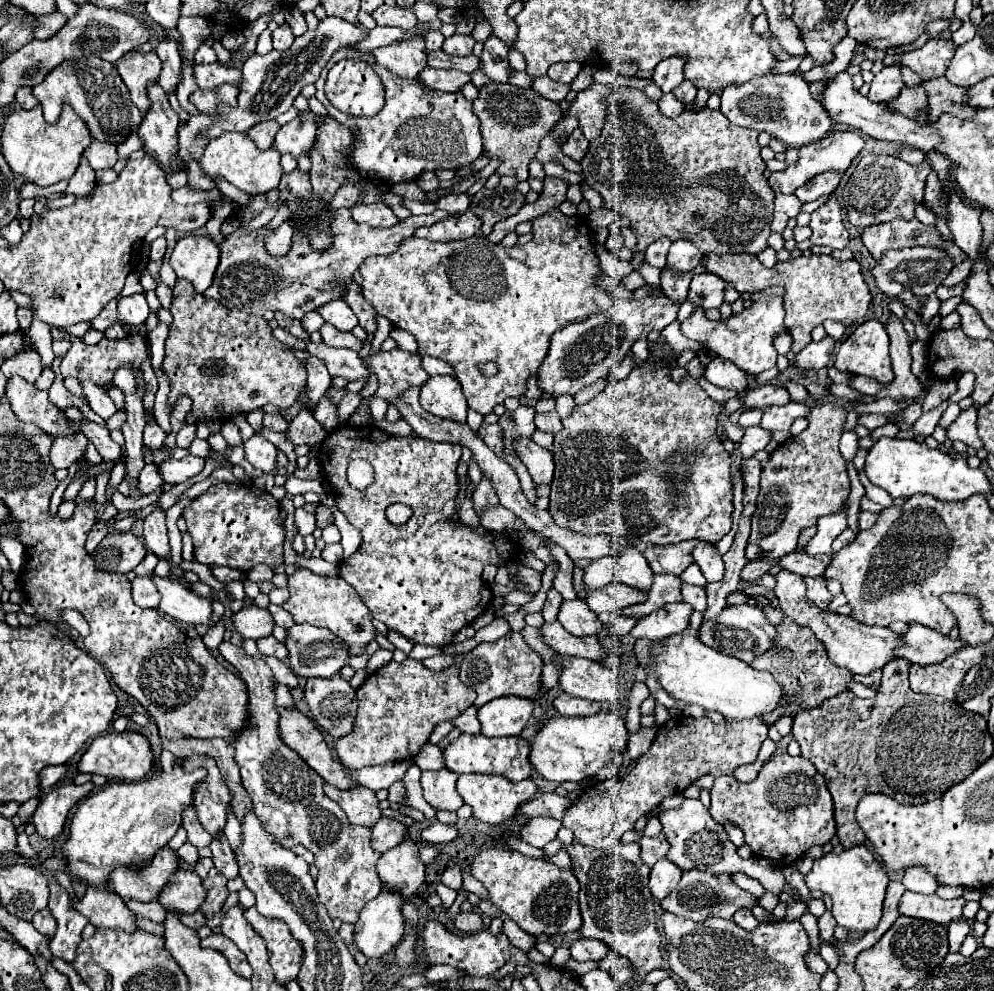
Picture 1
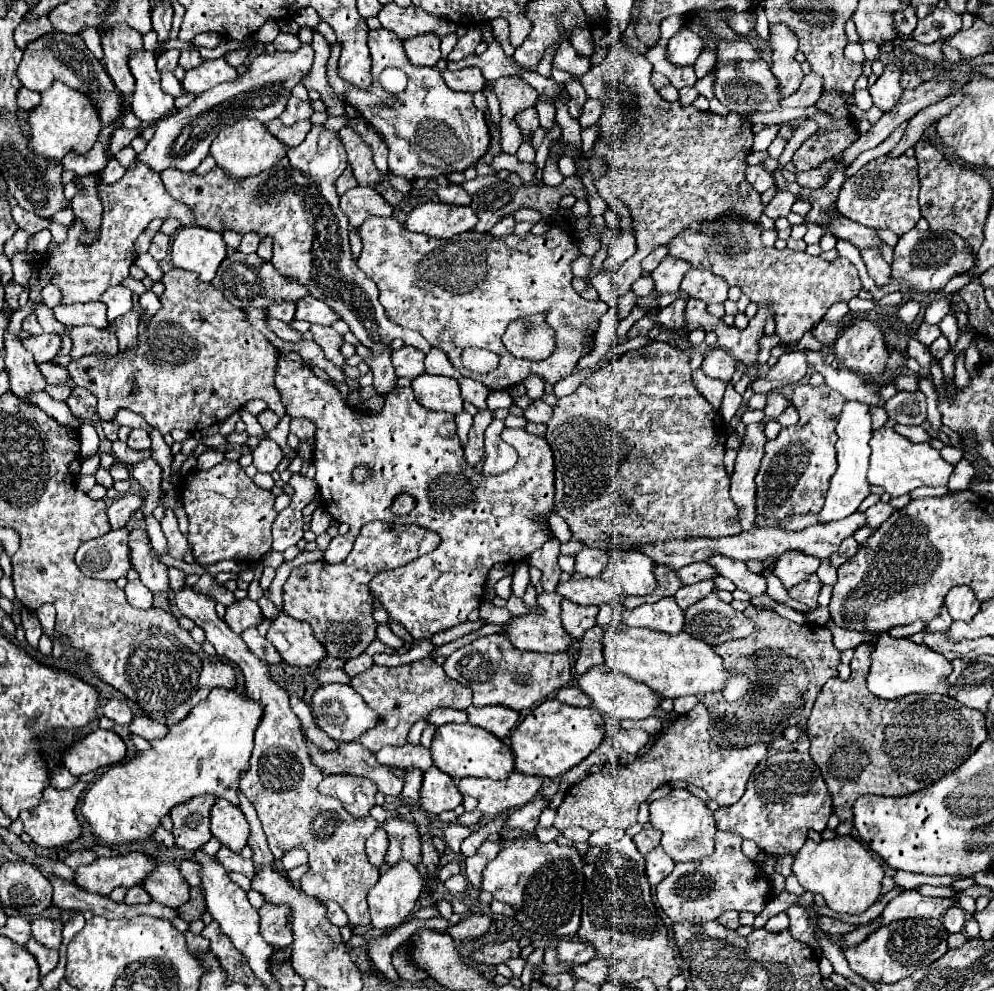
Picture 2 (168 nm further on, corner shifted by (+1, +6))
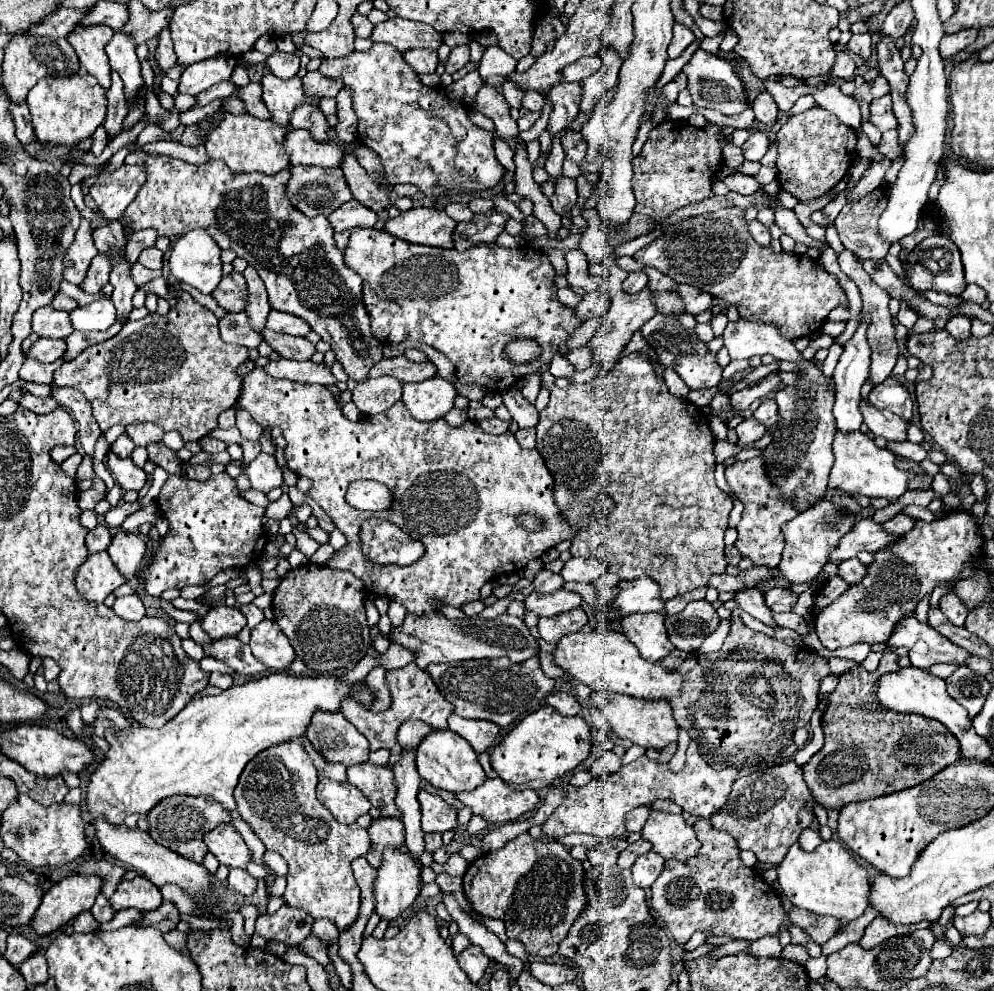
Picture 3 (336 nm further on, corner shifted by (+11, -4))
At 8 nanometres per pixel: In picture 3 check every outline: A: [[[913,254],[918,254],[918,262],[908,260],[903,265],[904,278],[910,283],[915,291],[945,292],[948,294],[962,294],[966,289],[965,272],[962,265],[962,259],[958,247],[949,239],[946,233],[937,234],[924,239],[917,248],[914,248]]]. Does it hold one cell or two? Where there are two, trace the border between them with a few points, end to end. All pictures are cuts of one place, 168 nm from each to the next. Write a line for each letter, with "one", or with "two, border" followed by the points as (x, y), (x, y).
A: one

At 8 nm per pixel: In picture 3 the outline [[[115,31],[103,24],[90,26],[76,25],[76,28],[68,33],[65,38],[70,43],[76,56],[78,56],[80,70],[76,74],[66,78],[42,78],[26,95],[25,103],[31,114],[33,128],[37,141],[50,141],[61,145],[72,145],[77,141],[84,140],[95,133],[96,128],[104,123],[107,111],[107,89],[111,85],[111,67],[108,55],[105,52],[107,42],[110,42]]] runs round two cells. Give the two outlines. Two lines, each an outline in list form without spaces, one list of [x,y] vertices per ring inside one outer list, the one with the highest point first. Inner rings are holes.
[[[103,24],[76,25],[76,28],[65,36],[78,56],[80,70],[94,76],[102,89],[109,89],[111,85],[111,67],[105,47],[114,33],[115,31]]]
[[[85,70],[66,78],[42,78],[26,95],[25,103],[31,114],[37,141],[72,145],[95,133],[104,123],[107,111],[107,89]]]

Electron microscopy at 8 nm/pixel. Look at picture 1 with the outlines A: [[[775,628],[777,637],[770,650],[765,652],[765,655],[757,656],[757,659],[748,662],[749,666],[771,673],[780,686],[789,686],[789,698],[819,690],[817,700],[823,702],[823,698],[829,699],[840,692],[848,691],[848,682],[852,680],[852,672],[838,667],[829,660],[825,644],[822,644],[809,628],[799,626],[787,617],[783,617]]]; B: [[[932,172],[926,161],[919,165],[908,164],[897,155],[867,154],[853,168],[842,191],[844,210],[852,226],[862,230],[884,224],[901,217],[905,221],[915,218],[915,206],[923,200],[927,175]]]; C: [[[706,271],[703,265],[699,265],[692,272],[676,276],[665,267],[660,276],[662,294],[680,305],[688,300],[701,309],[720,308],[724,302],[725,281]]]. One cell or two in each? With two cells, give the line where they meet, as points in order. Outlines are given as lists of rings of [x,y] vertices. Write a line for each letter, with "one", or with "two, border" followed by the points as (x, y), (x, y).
A: one
B: one
C: two, border (705, 272), (697, 272), (690, 279), (686, 299)

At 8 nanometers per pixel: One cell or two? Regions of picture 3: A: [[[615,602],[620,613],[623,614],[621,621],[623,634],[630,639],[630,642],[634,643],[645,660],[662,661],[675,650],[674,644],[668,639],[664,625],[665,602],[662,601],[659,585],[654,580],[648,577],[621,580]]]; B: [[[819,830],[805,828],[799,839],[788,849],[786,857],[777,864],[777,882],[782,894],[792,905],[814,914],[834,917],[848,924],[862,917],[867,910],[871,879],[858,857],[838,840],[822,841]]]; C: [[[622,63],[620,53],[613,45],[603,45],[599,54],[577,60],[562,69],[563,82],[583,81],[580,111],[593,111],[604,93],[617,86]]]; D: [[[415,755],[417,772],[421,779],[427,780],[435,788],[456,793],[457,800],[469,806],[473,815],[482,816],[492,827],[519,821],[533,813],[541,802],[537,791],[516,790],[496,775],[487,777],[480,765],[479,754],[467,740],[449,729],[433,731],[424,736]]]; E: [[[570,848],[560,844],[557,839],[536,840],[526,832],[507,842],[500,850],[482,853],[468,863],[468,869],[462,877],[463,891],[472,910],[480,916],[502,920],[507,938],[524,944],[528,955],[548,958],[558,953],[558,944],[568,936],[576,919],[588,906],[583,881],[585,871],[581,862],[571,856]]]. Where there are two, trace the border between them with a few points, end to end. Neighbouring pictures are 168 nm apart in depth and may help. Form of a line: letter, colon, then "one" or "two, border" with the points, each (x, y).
A: two, border (664, 615), (652, 611), (636, 612), (623, 616)
B: two, border (797, 841), (808, 851), (823, 841)
C: two, border (599, 54), (602, 65), (593, 74), (582, 80)
D: two, border (487, 777), (473, 789), (456, 793)
E: one

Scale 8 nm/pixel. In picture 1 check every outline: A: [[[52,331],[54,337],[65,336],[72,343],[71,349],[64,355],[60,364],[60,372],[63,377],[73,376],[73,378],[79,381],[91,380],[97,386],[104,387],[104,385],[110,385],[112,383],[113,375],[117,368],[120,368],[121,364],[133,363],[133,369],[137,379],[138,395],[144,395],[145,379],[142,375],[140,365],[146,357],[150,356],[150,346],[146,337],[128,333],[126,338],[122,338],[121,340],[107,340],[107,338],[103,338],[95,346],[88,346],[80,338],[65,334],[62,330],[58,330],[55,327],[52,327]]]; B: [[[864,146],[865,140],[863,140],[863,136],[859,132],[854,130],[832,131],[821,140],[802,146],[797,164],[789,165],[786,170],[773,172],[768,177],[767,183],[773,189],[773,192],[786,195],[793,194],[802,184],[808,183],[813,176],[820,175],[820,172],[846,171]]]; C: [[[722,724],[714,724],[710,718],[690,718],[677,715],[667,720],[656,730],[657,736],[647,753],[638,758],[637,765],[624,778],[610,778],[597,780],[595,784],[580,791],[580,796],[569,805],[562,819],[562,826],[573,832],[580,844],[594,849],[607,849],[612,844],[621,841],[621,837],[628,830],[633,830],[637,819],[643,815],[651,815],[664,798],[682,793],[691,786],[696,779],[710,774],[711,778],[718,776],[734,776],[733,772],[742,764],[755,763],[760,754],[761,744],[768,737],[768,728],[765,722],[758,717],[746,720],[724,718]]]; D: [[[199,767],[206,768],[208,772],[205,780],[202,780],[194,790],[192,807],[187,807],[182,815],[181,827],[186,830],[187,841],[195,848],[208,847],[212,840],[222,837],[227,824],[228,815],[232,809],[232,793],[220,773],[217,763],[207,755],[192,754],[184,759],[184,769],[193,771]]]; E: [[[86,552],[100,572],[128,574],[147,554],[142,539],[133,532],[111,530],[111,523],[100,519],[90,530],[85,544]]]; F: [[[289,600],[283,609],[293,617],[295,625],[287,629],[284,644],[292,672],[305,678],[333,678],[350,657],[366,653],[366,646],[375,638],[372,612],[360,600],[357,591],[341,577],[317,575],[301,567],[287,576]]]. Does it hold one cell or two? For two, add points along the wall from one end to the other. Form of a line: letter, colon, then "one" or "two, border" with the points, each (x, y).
A: one
B: one
C: one
D: two, border (192, 807), (195, 809), (201, 825), (210, 833), (213, 839)
E: two, border (111, 530), (99, 542), (90, 553)
F: two, border (295, 624), (308, 622), (325, 627), (346, 645), (349, 657)

